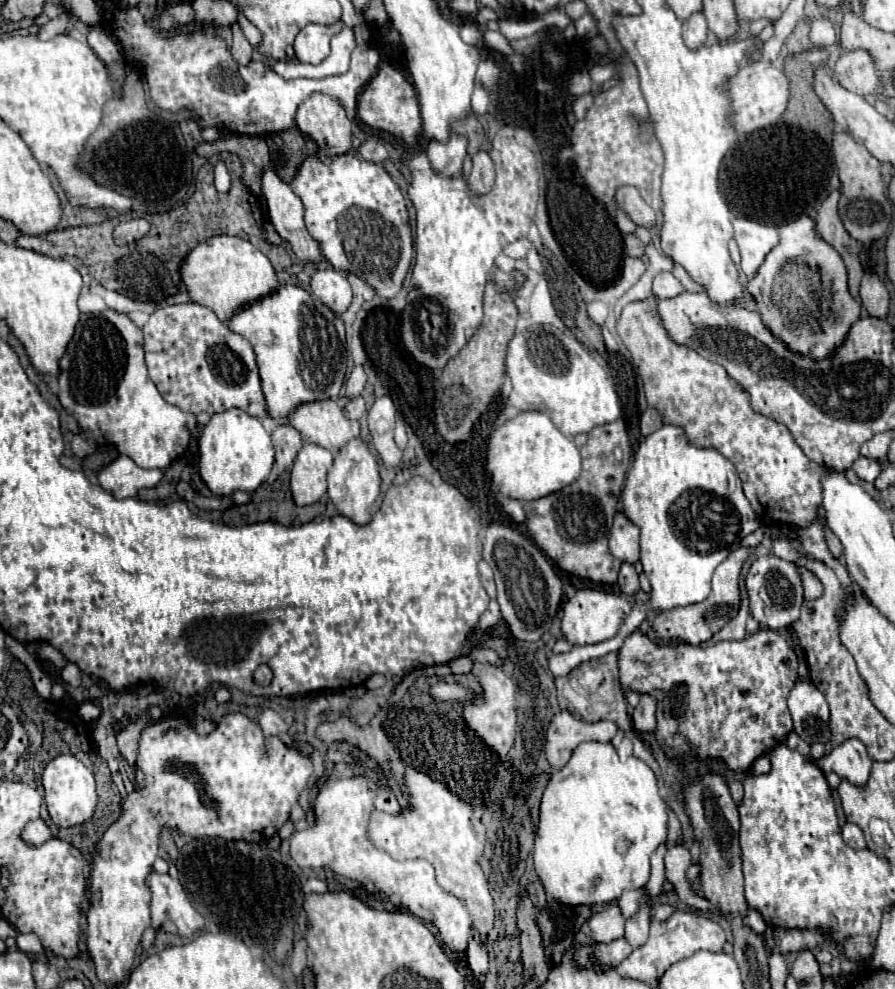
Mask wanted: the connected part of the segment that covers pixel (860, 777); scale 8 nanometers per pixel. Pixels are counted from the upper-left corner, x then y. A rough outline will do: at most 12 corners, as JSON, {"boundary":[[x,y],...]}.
{"boundary":[[849,738],[817,764],[865,786],[873,762],[863,742]]}

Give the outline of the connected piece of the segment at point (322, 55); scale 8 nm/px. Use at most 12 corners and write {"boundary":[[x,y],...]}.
{"boundary":[[345,22],[307,24],[295,38],[299,62],[319,64]]}

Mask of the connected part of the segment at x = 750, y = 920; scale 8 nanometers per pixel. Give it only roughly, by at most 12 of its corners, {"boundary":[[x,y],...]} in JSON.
{"boundary":[[747,910],[747,928],[763,934],[767,924],[757,910]]}

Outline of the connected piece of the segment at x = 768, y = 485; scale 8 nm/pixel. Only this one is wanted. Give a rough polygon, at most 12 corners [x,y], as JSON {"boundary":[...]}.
{"boundary":[[655,296],[617,322],[649,406],[735,464],[759,520],[807,526],[827,468],[671,342]]}

